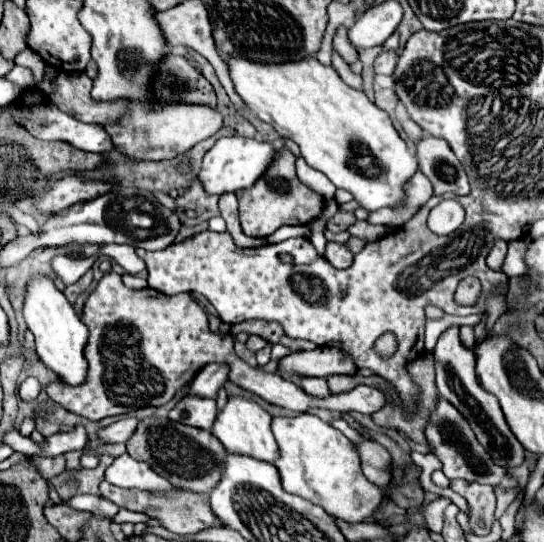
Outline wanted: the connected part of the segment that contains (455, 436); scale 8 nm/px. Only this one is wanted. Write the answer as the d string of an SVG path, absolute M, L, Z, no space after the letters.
M439 398L439 406L437 406L435 414L431 416L431 422L425 428L425 436L431 444L431 452L443 462L443 472L449 480L463 478L469 482L479 482L479 484L489 484L489 486L497 486L497 484L503 488L515 486L515 482L511 478L507 478L507 470L503 470L501 466L497 466L491 460L491 456L485 452L485 448L477 442L467 420L445 398Z

